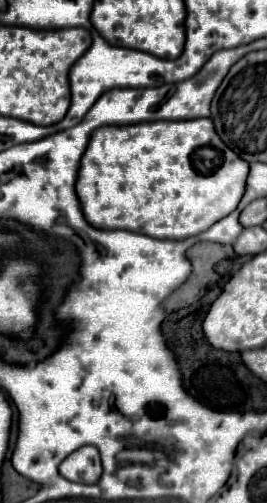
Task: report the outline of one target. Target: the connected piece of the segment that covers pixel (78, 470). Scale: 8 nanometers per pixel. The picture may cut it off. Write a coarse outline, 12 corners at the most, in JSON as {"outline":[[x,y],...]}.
{"outline":[[84,445],[60,463],[60,475],[74,483],[96,483],[100,453]]}

